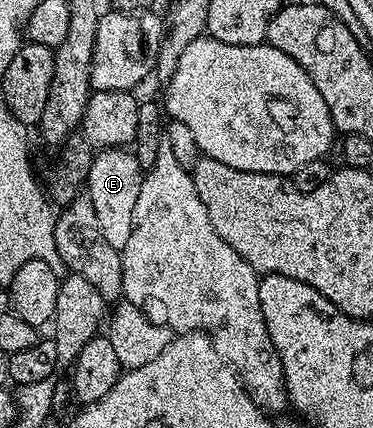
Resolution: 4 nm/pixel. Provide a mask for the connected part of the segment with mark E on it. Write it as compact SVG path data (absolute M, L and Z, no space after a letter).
M114 148L94 153L87 193L91 204L95 204L95 217L99 219L99 228L107 244L116 250L123 249L127 240L131 240L131 219L135 216L142 177L141 165L132 149Z

